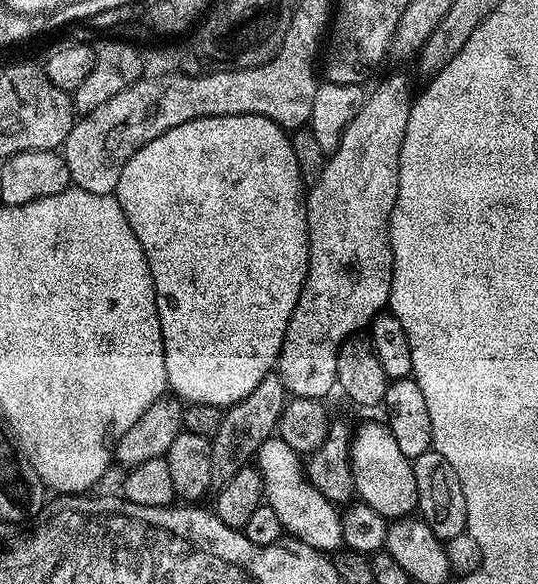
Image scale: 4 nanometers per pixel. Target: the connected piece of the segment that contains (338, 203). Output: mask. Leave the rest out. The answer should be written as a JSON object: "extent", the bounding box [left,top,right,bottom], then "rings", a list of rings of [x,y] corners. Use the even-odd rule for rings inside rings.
{"extent":[276,73,415,399],"rings":[[[394,73],[391,77],[386,77],[373,90],[369,90],[364,107],[360,107],[360,115],[348,123],[344,135],[340,139],[340,147],[335,153],[329,154],[326,166],[320,181],[308,189],[310,198],[305,198],[304,208],[306,211],[306,236],[308,238],[308,275],[304,279],[304,287],[300,291],[300,299],[292,311],[292,319],[288,323],[288,331],[284,335],[282,350],[278,356],[276,372],[282,378],[284,387],[290,397],[317,397],[326,399],[330,392],[335,392],[338,384],[336,375],[336,359],[338,349],[349,337],[355,336],[359,331],[365,330],[373,321],[377,313],[383,312],[390,303],[390,288],[392,287],[392,275],[394,274],[394,256],[390,246],[390,216],[392,207],[396,203],[396,191],[398,190],[398,180],[400,179],[400,155],[404,152],[404,146],[408,141],[410,131],[410,109],[414,105],[415,90],[410,90],[410,81],[402,73]]]}

